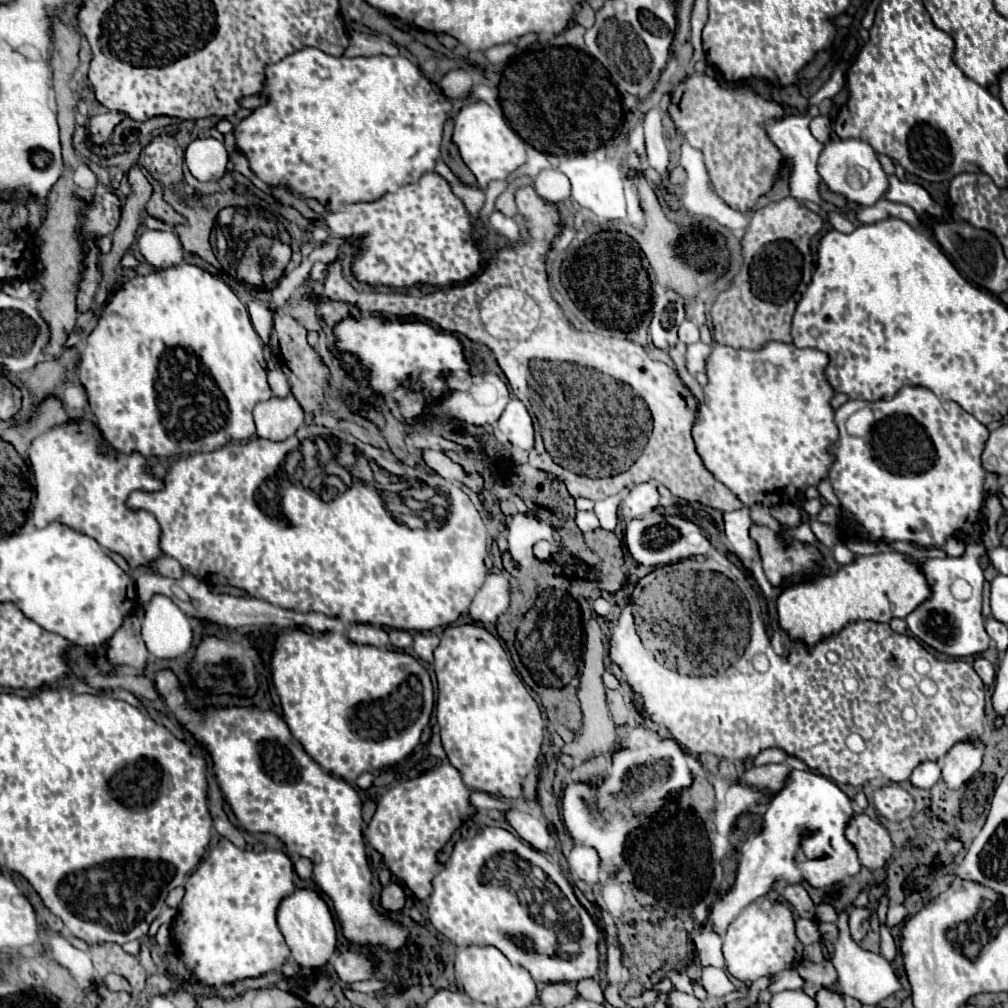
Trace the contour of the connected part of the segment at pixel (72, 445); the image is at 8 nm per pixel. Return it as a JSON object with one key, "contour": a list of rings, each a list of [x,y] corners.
{"contour":[[[79,420],[77,424],[67,422],[61,426],[53,426],[45,434],[37,436],[27,450],[27,458],[31,464],[33,476],[35,476],[35,502],[31,506],[31,520],[37,528],[45,528],[47,524],[59,520],[59,522],[75,528],[77,532],[83,532],[83,534],[95,538],[103,548],[123,556],[131,568],[149,566],[151,562],[155,562],[163,556],[163,552],[159,548],[161,528],[159,528],[159,522],[155,520],[155,516],[151,512],[133,510],[127,506],[127,498],[135,490],[157,492],[157,490],[165,488],[165,482],[151,474],[149,462],[145,456],[141,456],[139,452],[123,454],[117,450],[105,450],[101,432],[91,422]]]}

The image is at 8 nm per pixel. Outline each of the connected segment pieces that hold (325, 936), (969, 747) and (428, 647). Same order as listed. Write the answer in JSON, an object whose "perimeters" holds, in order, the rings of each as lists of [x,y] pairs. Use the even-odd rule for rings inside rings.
{"perimeters":[[[[295,888],[293,894],[285,896],[277,908],[277,924],[279,924],[279,930],[291,950],[291,956],[303,968],[305,966],[321,968],[335,952],[335,942],[337,942],[335,918],[333,918],[329,904],[317,890]]],[[[969,738],[969,740],[959,740],[943,760],[943,774],[941,780],[949,788],[959,788],[965,784],[981,766],[981,758],[985,752],[985,742],[981,738]]],[[[417,632],[413,636],[413,650],[421,660],[433,662],[433,650],[439,644],[439,636],[435,632]]]]}

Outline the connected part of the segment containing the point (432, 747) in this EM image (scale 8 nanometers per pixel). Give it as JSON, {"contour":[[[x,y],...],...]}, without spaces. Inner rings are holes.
{"contour":[[[433,734],[430,742],[428,743],[428,748],[430,754],[440,760],[444,760],[446,758],[445,750],[441,743],[441,738],[439,734]]]}

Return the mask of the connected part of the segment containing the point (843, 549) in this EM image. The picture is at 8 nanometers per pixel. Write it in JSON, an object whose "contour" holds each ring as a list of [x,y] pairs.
{"contour":[[[837,544],[837,546],[833,546],[831,552],[833,552],[833,556],[835,556],[835,560],[837,560],[839,564],[849,564],[849,562],[853,560],[853,554],[849,552],[849,548],[847,548],[845,544]]]}

